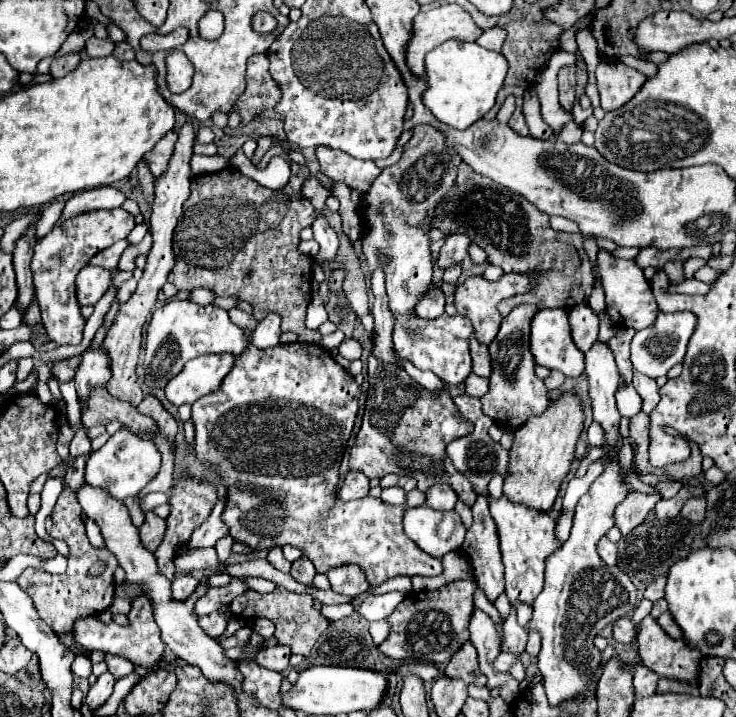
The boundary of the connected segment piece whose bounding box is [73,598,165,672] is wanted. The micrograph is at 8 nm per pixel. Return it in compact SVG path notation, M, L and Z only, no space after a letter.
M135 598L133 600L133 610L127 614L129 624L127 626L117 626L115 622L103 624L99 622L95 616L91 618L79 618L79 622L75 622L73 628L73 636L75 642L89 648L89 650L101 650L105 654L115 654L115 656L123 656L127 660L131 660L135 666L143 666L149 672L157 670L161 660L163 660L163 650L165 650L165 642L161 640L159 634L159 626L153 618L153 610L151 610L151 598Z

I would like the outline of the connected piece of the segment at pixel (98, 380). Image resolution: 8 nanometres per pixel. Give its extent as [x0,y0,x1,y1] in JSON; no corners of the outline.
[73,346,111,398]

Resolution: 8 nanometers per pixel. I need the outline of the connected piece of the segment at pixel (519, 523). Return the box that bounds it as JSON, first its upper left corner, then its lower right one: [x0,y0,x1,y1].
[489,496,561,606]

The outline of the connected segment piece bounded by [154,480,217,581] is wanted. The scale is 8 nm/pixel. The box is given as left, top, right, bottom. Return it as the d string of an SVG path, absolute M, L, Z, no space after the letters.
M179 480L175 484L175 488L171 490L171 498L169 498L169 506L171 506L171 512L167 516L167 532L165 532L165 538L161 542L161 546L157 548L157 552L154 556L159 562L159 572L165 574L165 578L170 581L175 579L176 569L173 566L173 556L175 556L175 548L179 544L185 544L191 536L191 532L201 526L207 516L211 514L213 506L217 502L217 496L215 496L215 486L211 484L201 484L199 480Z

